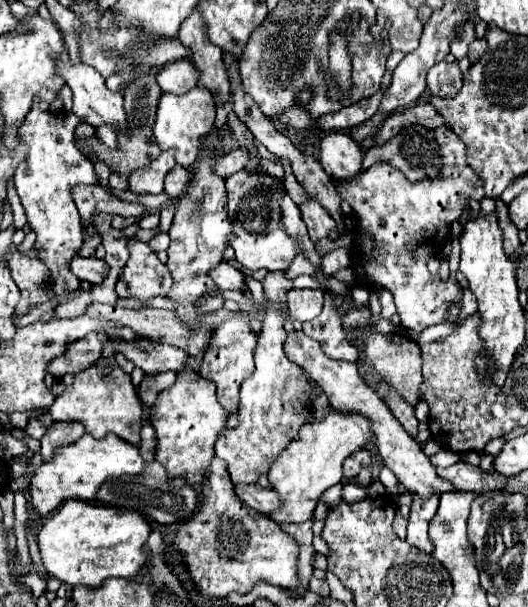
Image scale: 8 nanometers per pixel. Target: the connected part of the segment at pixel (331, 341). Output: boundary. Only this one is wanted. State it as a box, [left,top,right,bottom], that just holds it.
[302,295,358,361]

